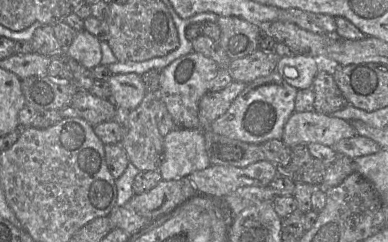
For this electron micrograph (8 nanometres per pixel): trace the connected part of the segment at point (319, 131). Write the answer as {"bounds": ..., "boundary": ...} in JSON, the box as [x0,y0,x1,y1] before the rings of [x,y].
{"bounds":[282,111,357,148],"boundary":[[[318,111],[296,112],[291,118],[282,140],[291,148],[302,144],[319,143],[333,147],[342,139],[357,135],[349,121]]]}

